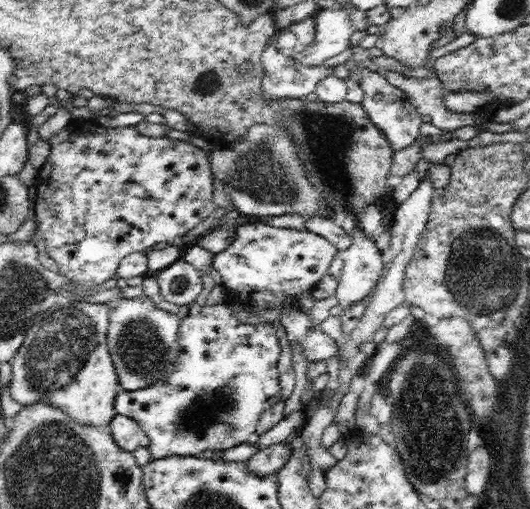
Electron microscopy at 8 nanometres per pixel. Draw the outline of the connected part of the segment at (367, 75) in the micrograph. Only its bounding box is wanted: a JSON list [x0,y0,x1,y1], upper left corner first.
[352,68,424,151]

